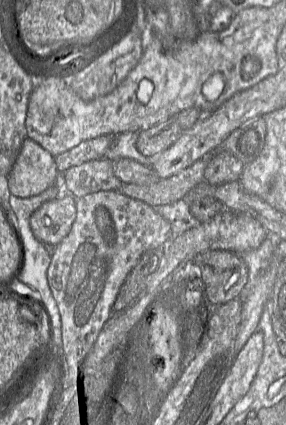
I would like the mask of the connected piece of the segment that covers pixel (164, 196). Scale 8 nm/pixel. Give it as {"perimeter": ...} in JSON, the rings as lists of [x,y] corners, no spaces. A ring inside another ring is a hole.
{"perimeter":[[[206,154],[179,173],[159,178],[150,185],[123,183],[118,191],[152,207],[175,202],[184,198],[187,192],[204,182],[204,170],[214,154]]]}

